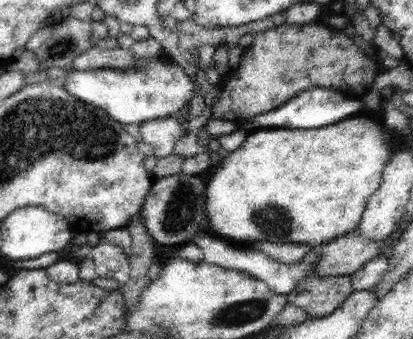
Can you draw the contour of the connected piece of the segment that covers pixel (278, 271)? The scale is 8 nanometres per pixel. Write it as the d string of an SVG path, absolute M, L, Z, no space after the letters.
M201 228L196 232L196 236L192 236L192 243L198 245L204 253L204 260L207 263L224 267L225 269L232 269L237 271L244 271L251 274L258 280L264 281L276 294L287 295L294 290L295 286L304 279L308 272L314 270L316 262L320 260L320 253L316 253L314 248L306 253L306 256L300 262L294 264L284 264L270 258L267 254L258 252L254 249L238 250L237 247L232 247L219 236L210 236Z

